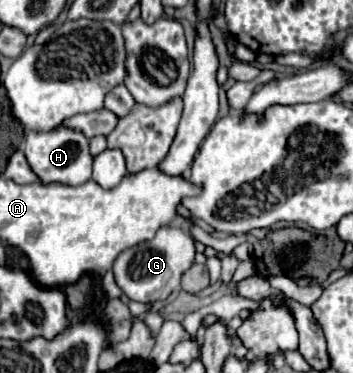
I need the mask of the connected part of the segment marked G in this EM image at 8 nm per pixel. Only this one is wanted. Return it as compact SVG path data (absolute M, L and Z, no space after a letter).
M160 227L150 241L138 243L120 253L118 259L114 261L112 271L118 287L130 301L156 303L168 299L170 293L178 289L182 273L194 265L194 255L196 243L186 231L178 227Z

